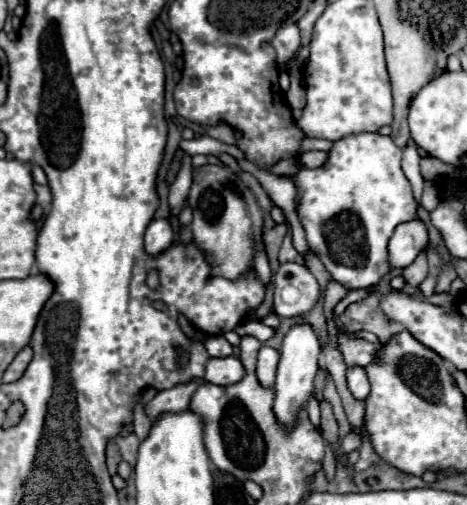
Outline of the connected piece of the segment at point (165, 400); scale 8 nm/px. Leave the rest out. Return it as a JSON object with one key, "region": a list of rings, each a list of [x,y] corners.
{"region":[[[190,380],[190,382],[184,382],[184,384],[176,384],[170,390],[158,392],[148,402],[148,406],[144,410],[146,410],[146,414],[152,420],[156,420],[162,412],[182,412],[182,410],[188,408],[188,404],[190,404],[192,394],[196,392],[196,388],[198,388],[196,380]]]}

